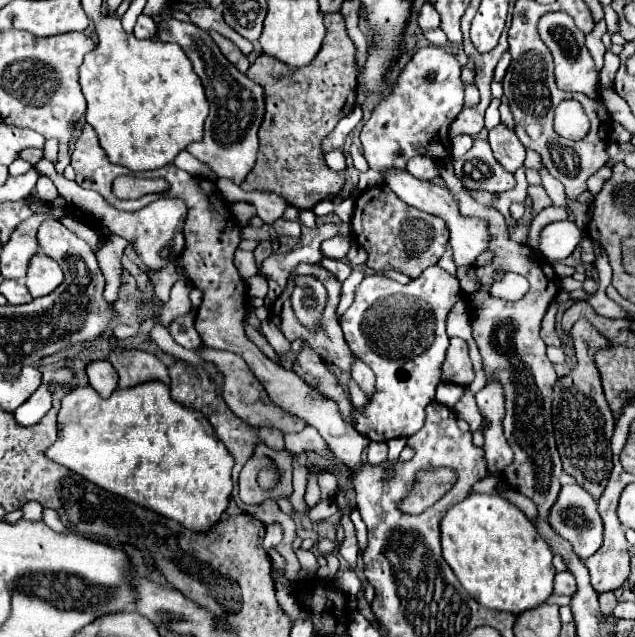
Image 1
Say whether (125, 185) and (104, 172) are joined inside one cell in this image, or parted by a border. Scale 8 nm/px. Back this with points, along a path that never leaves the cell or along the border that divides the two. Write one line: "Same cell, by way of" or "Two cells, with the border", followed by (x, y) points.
Two cells, with the border (132, 173), (115, 176), (112, 191), (119, 200), (141, 199), (147, 194), (162, 195)

